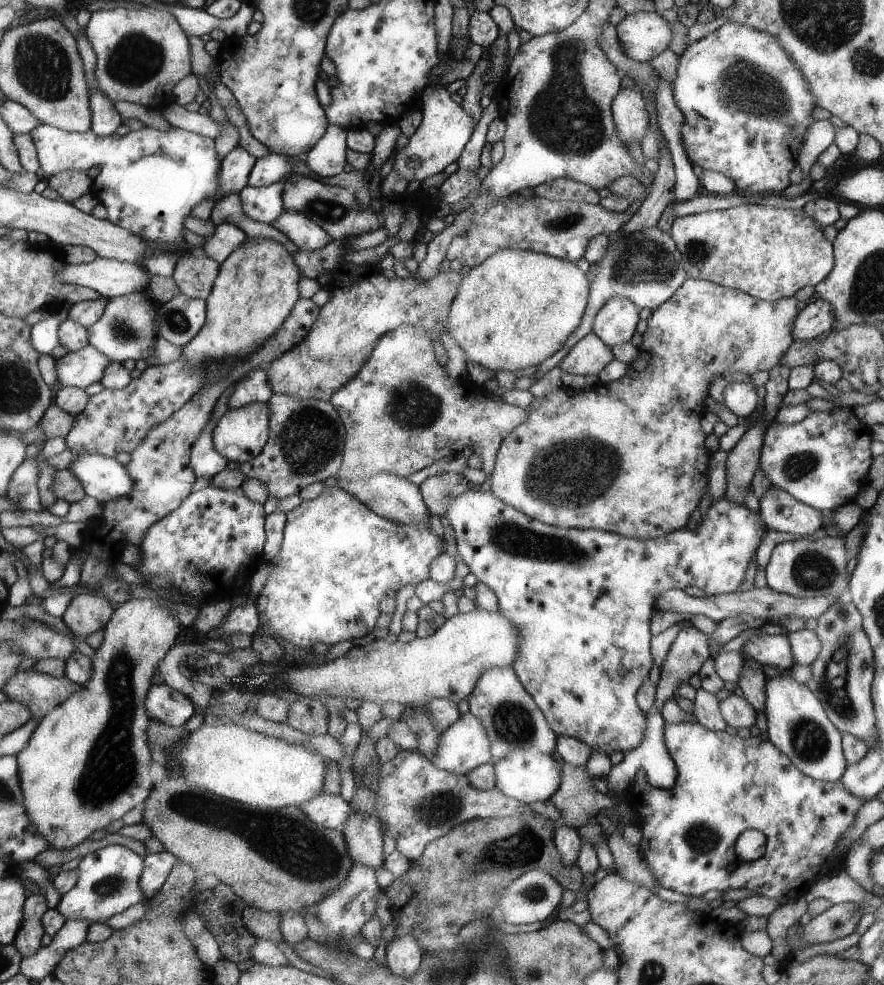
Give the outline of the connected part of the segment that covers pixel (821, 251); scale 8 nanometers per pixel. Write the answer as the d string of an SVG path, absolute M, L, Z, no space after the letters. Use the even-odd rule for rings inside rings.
M744 204L718 211L693 213L671 219L667 234L676 243L687 276L735 289L762 301L775 302L790 297L803 286L815 286L835 266L832 243L825 240L823 227L813 222L803 209L780 209L766 205Z

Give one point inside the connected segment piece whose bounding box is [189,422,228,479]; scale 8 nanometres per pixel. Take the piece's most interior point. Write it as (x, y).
(205, 461)

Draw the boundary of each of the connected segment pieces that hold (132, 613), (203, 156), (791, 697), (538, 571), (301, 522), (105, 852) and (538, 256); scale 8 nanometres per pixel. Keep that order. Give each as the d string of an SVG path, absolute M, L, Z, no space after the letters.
M149 598L145 599L129 599L125 604L122 604L113 615L113 618L109 621L109 624L104 628L104 641L101 646L95 651L97 654L93 656L95 660L95 668L101 670L101 678L109 678L107 688L101 688L101 694L95 694L91 688L83 689L72 694L63 704L54 708L47 716L44 716L39 723L39 726L35 729L31 740L27 743L27 746L18 754L18 761L20 764L20 779L21 786L24 790L26 811L36 824L38 831L45 836L49 841L51 847L58 849L70 849L86 841L95 830L101 830L101 828L107 828L111 822L123 819L125 814L129 812L134 806L139 803L143 803L146 798L151 794L152 787L154 786L149 776L149 766L152 762L151 755L153 751L149 748L147 739L147 730L149 718L144 707L144 700L147 698L148 688L152 686L151 676L157 671L159 662L167 652L174 646L175 638L177 638L177 632L179 632L179 622L173 620L173 616L169 614L170 610L161 608L155 600Z
M41 124L30 133L38 150L42 166L41 174L48 178L63 171L87 171L93 163L99 166L100 170L93 183L93 193L105 206L108 212L107 219L128 228L129 232L143 237L146 241L158 244L156 252L150 254L149 259L139 263L150 276L172 276L182 251L182 244L185 243L181 237L185 216L200 200L208 200L213 204L221 198L218 176L223 163L216 157L212 138L183 129L172 128L168 131L160 131L145 127L130 131L123 136L111 133L96 141L91 129L84 133L72 133L57 126Z
M780 674L764 682L764 693L767 738L805 776L823 782L840 780L848 763L843 760L844 754L841 754L841 731L835 730L835 725L827 718L822 704L807 685Z
M468 486L459 496L456 496L443 514L453 530L457 559L466 564L469 572L475 576L477 582L488 585L494 593L498 610L516 629L516 659L513 659L512 669L520 679L521 684L536 701L545 720L551 725L557 735L565 735L584 742L589 748L609 756L611 752L619 750L625 754L639 747L644 740L645 712L636 703L635 690L639 690L644 682L649 668L651 668L651 655L649 652L649 614L653 610L653 600L669 590L682 590L686 586L695 586L708 595L732 593L743 583L750 561L755 558L755 550L761 542L761 536L767 529L760 515L750 510L744 503L734 503L732 498L721 495L713 499L707 511L701 515L701 520L692 528L687 526L668 532L654 539L637 540L635 537L617 536L604 530L575 530L575 528L561 528L546 525L525 513L506 505L489 491L481 491L479 487Z
M329 487L322 496L317 498L301 501L299 505L288 512L288 522L285 523L283 532L283 544L280 548L279 556L273 560L273 564L277 566L277 570L273 572L268 581L261 588L256 598L256 611L258 614L259 630L273 638L283 638L287 642L291 642L297 649L311 649L315 642L323 642L325 644L334 645L339 641L347 641L350 638L365 636L376 626L376 618L380 615L380 600L385 596L385 592L396 592L406 584L414 587L418 582L427 579L428 566L431 560L435 558L441 548L442 537L431 534L429 528L417 529L411 524L403 525L386 519L385 517L377 516L360 501L357 497L345 492L337 487Z
M109 845L96 850L80 861L78 883L63 894L58 909L68 919L107 923L113 916L129 910L129 906L146 902L139 883L143 868L141 858L125 846Z
M503 249L494 252L487 259L483 260L481 264L471 267L467 275L460 280L460 286L457 287L456 296L452 300L448 318L444 326L444 339L453 338L465 353L467 362L475 362L475 364L480 364L485 368L489 368L489 370L509 370L509 372L515 373L520 368L537 366L540 362L543 362L543 360L559 350L567 336L578 326L585 306L588 304L588 292L590 290L590 282L575 262L565 262L563 259L530 250Z

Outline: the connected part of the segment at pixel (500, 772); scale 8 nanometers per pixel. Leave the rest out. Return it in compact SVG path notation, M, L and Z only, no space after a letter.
M535 747L514 748L493 764L494 787L505 796L525 804L536 800L547 800L560 786L560 764L549 754L539 752Z

